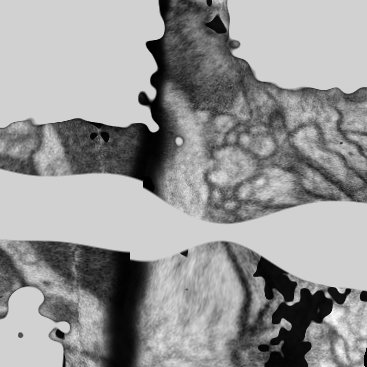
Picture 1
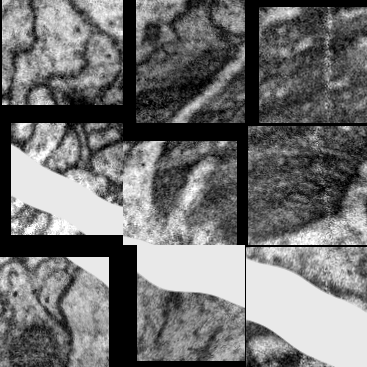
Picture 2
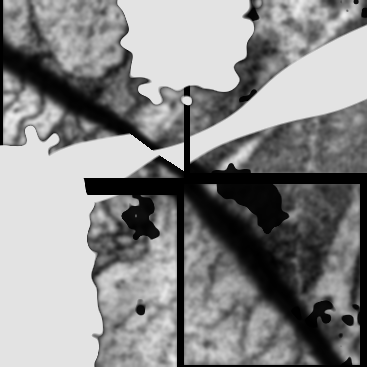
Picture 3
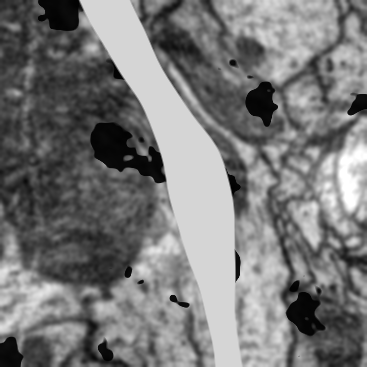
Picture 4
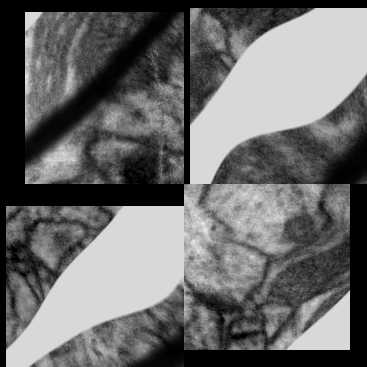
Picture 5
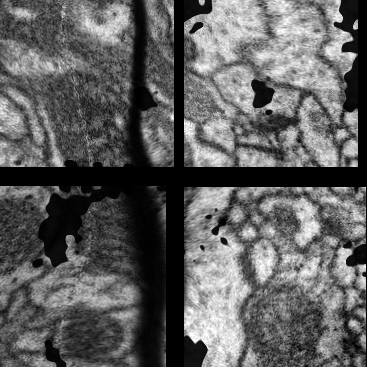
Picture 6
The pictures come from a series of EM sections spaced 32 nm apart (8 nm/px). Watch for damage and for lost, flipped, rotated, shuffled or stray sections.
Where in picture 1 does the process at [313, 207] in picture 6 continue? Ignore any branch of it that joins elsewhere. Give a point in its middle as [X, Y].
[275, 187]

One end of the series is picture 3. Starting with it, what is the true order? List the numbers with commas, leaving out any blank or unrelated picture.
3, 1, 2, 4, 5, 6

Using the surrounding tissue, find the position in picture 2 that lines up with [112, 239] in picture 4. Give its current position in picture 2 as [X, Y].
[254, 197]

